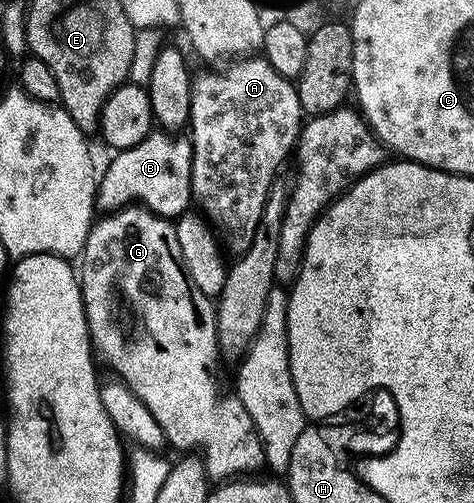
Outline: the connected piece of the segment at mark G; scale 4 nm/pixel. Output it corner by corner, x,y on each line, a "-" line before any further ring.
132,205
122,207
120,211
112,211
106,217
99,217
92,222
91,231
87,234
87,245
83,249
81,256
83,262
83,271
81,267
81,286
83,288
83,308
87,314
87,328
91,334
91,346
94,354
100,360
104,359
113,370
116,371
118,382
124,383
135,396
146,405
149,413
157,421
157,425
163,431
163,438
168,444
172,443
175,447
180,447
183,453
191,453
194,447
199,447
202,443
211,443
216,439
217,442
223,443
227,435
219,431
219,427
231,431
231,471
232,476
247,477
252,473
259,473
264,470
267,458
263,452
263,442
259,439
259,431
255,427
253,417
245,409
245,405
237,397
232,398
231,419
219,415
219,391
215,388
215,379
211,376
211,371
215,371
221,364
219,353
219,334
215,328
215,308
212,296
201,293
193,281
193,277
187,271
187,262
185,253
181,253
181,241
177,241
177,233
172,220
163,218
162,215
155,215
142,205

